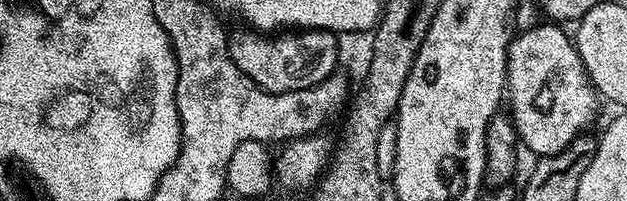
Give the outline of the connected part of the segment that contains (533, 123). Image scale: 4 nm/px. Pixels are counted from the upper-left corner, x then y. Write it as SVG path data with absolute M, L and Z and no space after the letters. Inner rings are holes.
M543 21L520 30L520 35L507 45L505 95L509 103L511 99L509 118L515 125L518 142L522 146L524 143L535 157L561 153L595 119L597 92L583 68L572 36L562 29L554 22Z

